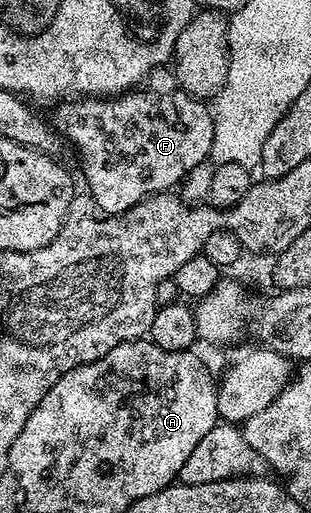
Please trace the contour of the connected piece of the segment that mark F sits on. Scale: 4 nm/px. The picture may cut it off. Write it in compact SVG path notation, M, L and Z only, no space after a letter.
M168 67L156 68L143 86L119 96L77 98L70 104L59 132L77 147L85 184L104 215L117 216L140 200L176 189L188 172L209 159L213 141L210 105L185 92Z

